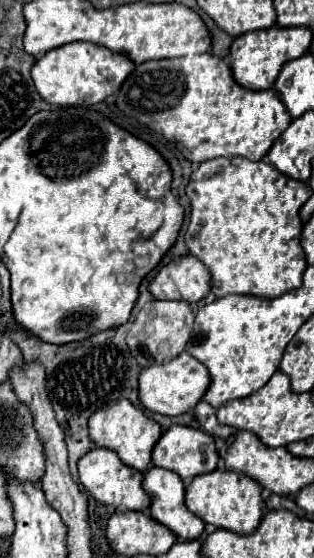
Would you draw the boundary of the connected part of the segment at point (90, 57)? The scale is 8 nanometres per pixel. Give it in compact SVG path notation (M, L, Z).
M73 42L53 48L45 56L41 56L31 70L31 76L39 90L39 96L49 104L93 106L115 94L133 70L135 64L129 62L125 54L111 52L109 48L97 46L93 42Z

